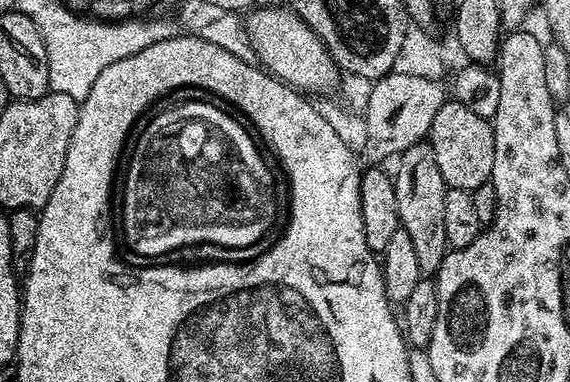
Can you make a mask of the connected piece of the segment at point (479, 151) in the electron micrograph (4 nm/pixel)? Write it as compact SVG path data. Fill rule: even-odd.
M446 100L432 120L428 141L432 152L436 152L440 176L444 176L449 189L472 192L480 188L480 184L490 181L492 160L496 152L494 127L491 119L478 116L470 104Z

